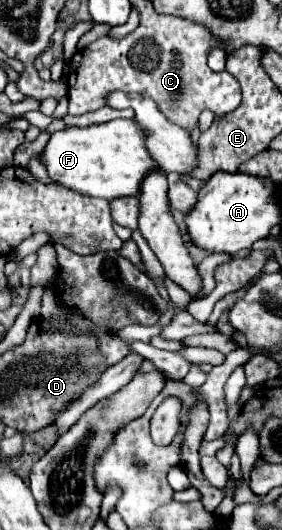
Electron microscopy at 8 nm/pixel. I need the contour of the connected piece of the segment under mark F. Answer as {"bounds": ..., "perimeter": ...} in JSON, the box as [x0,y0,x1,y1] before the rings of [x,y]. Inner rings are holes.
{"bounds":[42,119,160,199],"perimeter":[[[116,119],[104,125],[90,125],[84,129],[68,127],[52,133],[42,161],[54,183],[80,191],[88,197],[116,199],[124,195],[138,195],[142,181],[148,173],[158,171],[160,165],[146,147],[146,133],[134,119]]]}

